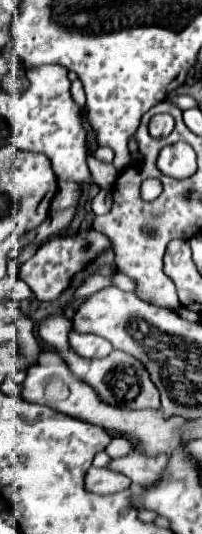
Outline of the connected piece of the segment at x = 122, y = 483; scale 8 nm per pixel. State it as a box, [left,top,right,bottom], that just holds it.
[85,468,131,494]

